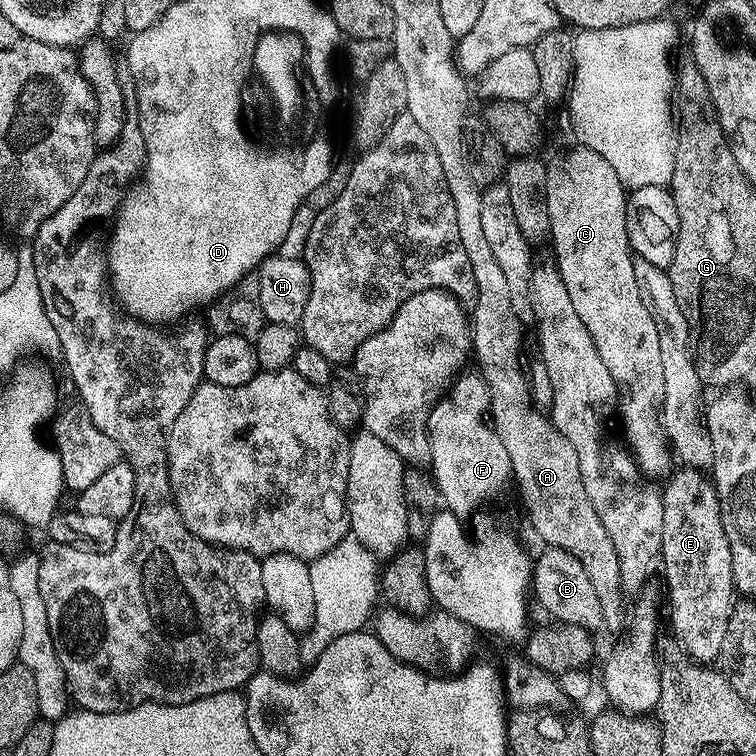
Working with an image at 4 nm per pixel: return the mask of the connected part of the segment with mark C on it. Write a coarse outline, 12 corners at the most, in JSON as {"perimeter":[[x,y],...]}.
{"perimeter":[[602,154],[547,161],[554,263],[616,383],[645,477],[674,453],[660,425],[658,329]]}

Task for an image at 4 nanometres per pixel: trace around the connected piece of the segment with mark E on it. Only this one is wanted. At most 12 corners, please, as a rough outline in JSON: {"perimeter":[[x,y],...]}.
{"perimeter":[[698,470],[662,488],[672,632],[711,665],[734,605],[720,500]]}

